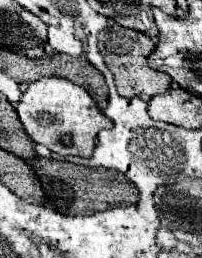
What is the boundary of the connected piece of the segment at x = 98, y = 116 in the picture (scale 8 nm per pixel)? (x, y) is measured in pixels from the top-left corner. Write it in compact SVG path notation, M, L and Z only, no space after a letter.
M45 77L35 83L29 83L27 91L23 93L17 105L17 113L27 135L35 143L45 145L59 155L91 157L97 133L113 125L113 121L99 111L97 103L89 97L89 93L83 87L59 77Z

